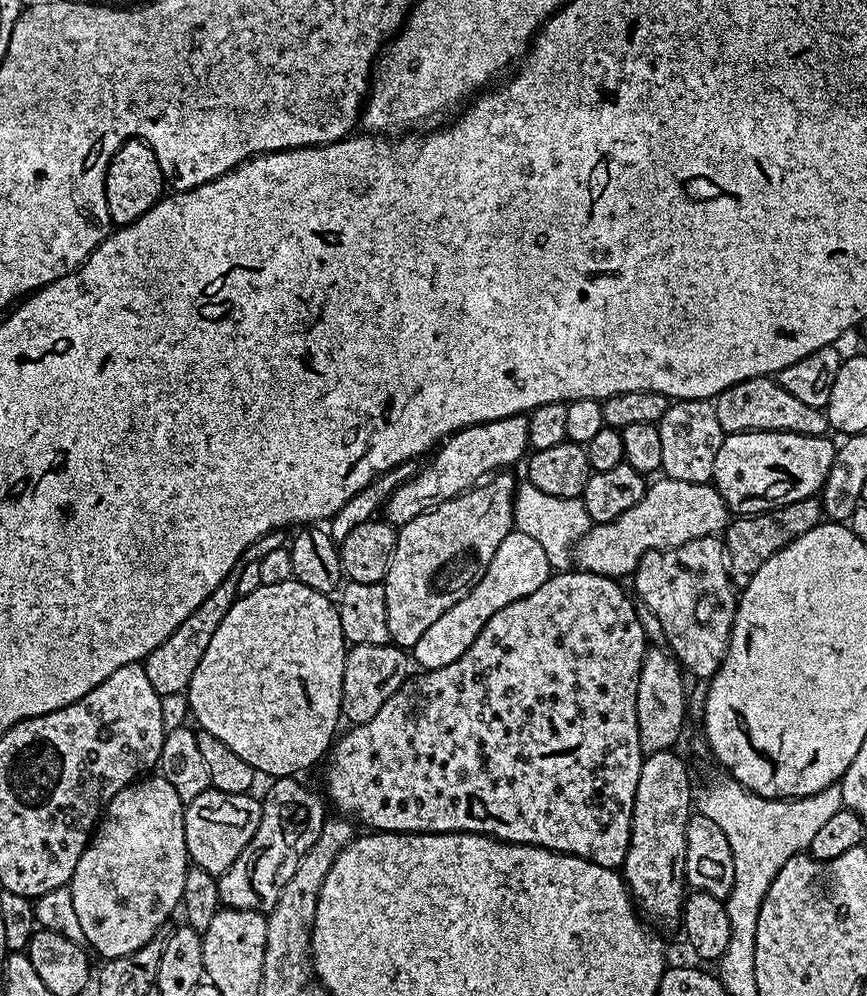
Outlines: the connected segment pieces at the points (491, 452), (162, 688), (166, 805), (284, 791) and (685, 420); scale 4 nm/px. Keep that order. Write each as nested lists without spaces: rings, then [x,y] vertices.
[[[524,414],[461,428],[459,432],[453,432],[435,449],[431,457],[433,460],[425,468],[421,467],[416,475],[402,482],[402,486],[398,486],[394,494],[390,494],[382,509],[383,519],[393,526],[410,522],[418,518],[418,514],[429,512],[442,502],[461,496],[485,478],[501,470],[511,469],[513,467],[511,464],[518,463],[520,459],[521,463],[529,448],[528,416]]]
[[[277,530],[267,532],[262,538],[258,538],[250,546],[246,546],[246,550],[240,555],[240,563],[232,567],[232,572],[226,574],[226,578],[222,578],[222,582],[218,582],[218,586],[214,586],[214,590],[206,598],[206,602],[202,602],[202,606],[198,606],[198,610],[194,610],[194,614],[190,614],[190,618],[186,618],[186,622],[182,622],[182,626],[178,626],[178,630],[174,630],[174,634],[170,634],[170,638],[166,638],[166,642],[162,642],[162,646],[158,646],[150,655],[142,662],[146,670],[146,678],[150,678],[150,686],[154,686],[157,694],[165,696],[166,694],[178,694],[179,692],[187,693],[190,682],[194,678],[194,670],[198,670],[198,662],[202,662],[202,654],[206,654],[206,646],[210,646],[210,638],[214,638],[218,626],[222,626],[222,618],[226,618],[226,614],[230,614],[230,606],[234,606],[234,602],[238,598],[236,591],[238,590],[238,574],[242,574],[244,565],[257,564],[262,558],[266,558],[266,554],[270,554],[270,550],[278,550],[285,547],[285,533]]]
[[[159,774],[145,775],[135,782],[127,784],[122,790],[118,790],[118,794],[114,794],[114,798],[108,803],[107,808],[104,809],[94,829],[92,839],[88,841],[88,849],[84,851],[82,858],[78,858],[78,866],[74,870],[70,885],[74,894],[74,911],[78,914],[78,922],[82,922],[82,926],[89,937],[97,936],[98,939],[105,940],[108,944],[120,944],[119,951],[121,953],[137,952],[142,946],[146,946],[146,942],[154,939],[157,933],[159,933],[156,931],[167,922],[168,915],[175,908],[177,911],[181,907],[182,882],[186,882],[186,874],[190,867],[186,842],[184,841],[185,807],[185,801],[178,798],[178,793],[174,791],[174,786],[170,786],[170,782],[166,782],[166,778]]]
[[[282,776],[269,783],[272,785],[268,788],[268,797],[263,797],[260,805],[260,821],[254,838],[250,838],[246,850],[234,858],[234,866],[218,878],[221,905],[267,914],[278,898],[282,898],[286,882],[294,878],[302,854],[314,846],[326,819],[325,797],[319,791],[307,788],[300,780],[303,779]]]
[[[678,400],[669,403],[658,427],[663,475],[678,482],[709,483],[714,474],[714,458],[718,458],[718,450],[726,435],[722,426],[718,426],[715,403],[712,400]]]

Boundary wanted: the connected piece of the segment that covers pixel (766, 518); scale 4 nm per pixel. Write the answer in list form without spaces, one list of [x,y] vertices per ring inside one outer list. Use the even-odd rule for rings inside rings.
[[[816,498],[799,500],[769,512],[760,512],[756,516],[740,516],[733,519],[722,536],[733,585],[742,590],[750,582],[750,578],[754,578],[754,574],[758,574],[758,570],[762,570],[762,566],[770,562],[770,558],[774,558],[778,550],[790,546],[790,542],[809,532],[821,523],[821,520],[822,504]]]

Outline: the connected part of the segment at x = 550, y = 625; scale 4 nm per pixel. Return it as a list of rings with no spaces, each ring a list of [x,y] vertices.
[[[560,570],[555,574],[552,574],[549,579],[542,583],[542,586],[538,587],[532,594],[528,594],[526,597],[518,598],[517,601],[510,602],[508,606],[504,606],[502,610],[498,610],[496,614],[485,625],[482,626],[481,632],[476,638],[474,638],[473,644],[464,654],[448,666],[442,666],[441,669],[430,669],[428,671],[421,671],[420,676],[416,674],[409,675],[402,686],[398,686],[398,690],[394,690],[394,694],[390,694],[390,698],[386,698],[386,703],[383,704],[382,710],[378,710],[378,714],[374,714],[374,718],[370,718],[370,722],[365,724],[353,724],[347,730],[348,733],[341,735],[339,739],[333,743],[330,751],[334,754],[334,758],[348,758],[344,762],[344,768],[388,768],[392,772],[396,772],[396,778],[398,778],[398,772],[413,772],[408,768],[408,760],[396,760],[396,756],[388,756],[388,748],[396,748],[396,744],[420,744],[420,748],[428,748],[438,744],[438,740],[446,740],[448,734],[452,734],[452,740],[458,740],[458,734],[460,736],[470,736],[470,728],[472,728],[472,718],[474,718],[474,734],[480,732],[480,740],[484,742],[484,750],[486,750],[486,758],[488,758],[488,772],[490,772],[490,778],[488,778],[488,814],[490,814],[490,820],[488,826],[480,826],[481,830],[488,830],[488,836],[497,840],[505,841],[509,844],[531,844],[534,848],[548,848],[552,852],[565,852],[567,856],[577,856],[583,860],[589,860],[594,862],[598,866],[603,868],[619,869],[623,865],[626,854],[628,853],[628,843],[630,842],[630,822],[632,821],[632,807],[634,806],[634,790],[638,790],[638,774],[640,773],[640,762],[642,759],[642,753],[640,751],[640,739],[638,738],[638,710],[636,709],[636,699],[638,698],[638,678],[640,677],[640,667],[644,661],[644,653],[646,651],[646,641],[644,638],[644,631],[642,630],[642,622],[640,621],[641,613],[636,612],[637,605],[634,603],[633,597],[623,592],[619,588],[617,581],[611,576],[599,576],[593,572],[586,572],[583,570]]]

